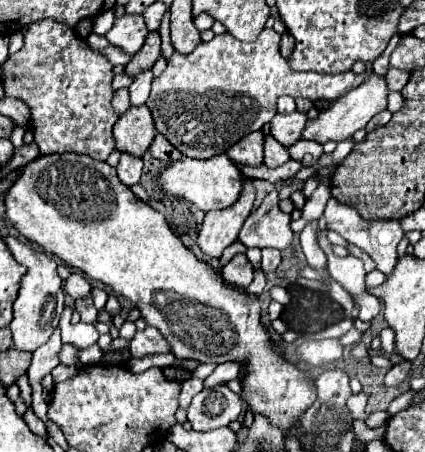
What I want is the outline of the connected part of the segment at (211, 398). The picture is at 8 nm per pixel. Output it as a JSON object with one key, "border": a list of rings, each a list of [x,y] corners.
{"border":[[[219,384],[215,388],[201,390],[191,400],[191,406],[187,410],[187,420],[195,430],[207,432],[235,422],[241,414],[241,408],[243,404],[239,396],[225,384]]]}

